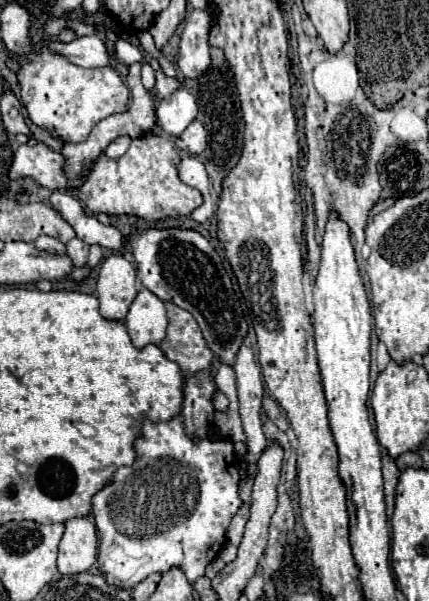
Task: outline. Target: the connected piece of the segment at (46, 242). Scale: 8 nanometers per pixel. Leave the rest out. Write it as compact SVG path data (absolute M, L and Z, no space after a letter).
M47 235L39 237L35 241L35 247L39 251L47 251L47 253L53 253L53 255L65 255L65 245L59 239L53 239L53 237L47 237Z

